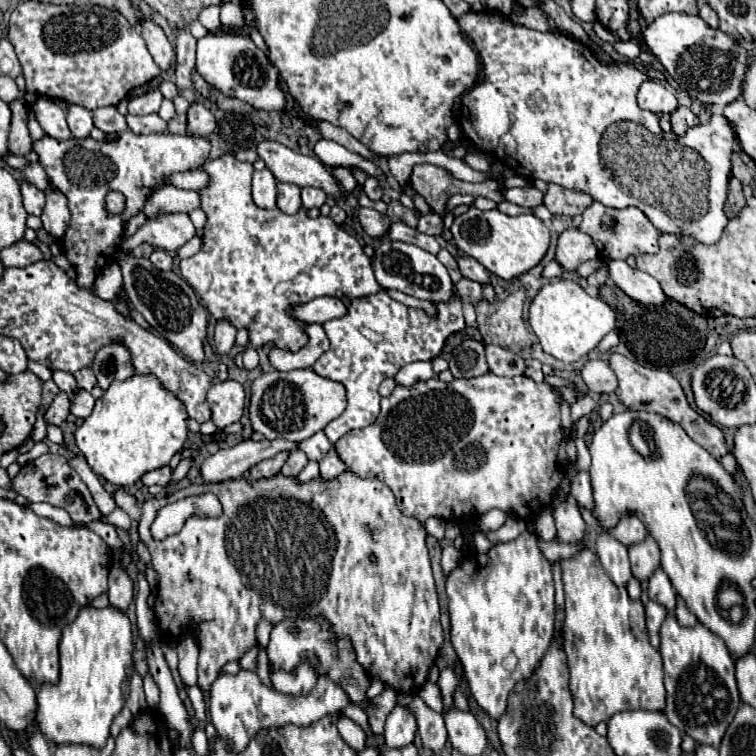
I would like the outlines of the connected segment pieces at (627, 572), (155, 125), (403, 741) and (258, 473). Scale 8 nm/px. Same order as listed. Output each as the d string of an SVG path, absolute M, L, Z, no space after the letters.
M607 532L597 536L597 556L605 568L605 572L609 574L609 578L617 584L617 586L625 586L631 578L631 568L629 568L629 556L627 556L627 548L617 542L615 538L611 538Z
M127 114L127 126L135 132L135 134L161 134L167 130L167 122L161 120L157 114L147 114L147 116L131 116Z
M397 704L391 712L391 716L387 716L387 724L385 724L387 746L403 748L413 742L415 732L417 732L417 722L415 722L413 710L409 710L409 706Z
M285 450L285 452L279 452L279 454L275 454L273 458L269 458L269 460L263 460L263 462L259 462L259 464L255 464L255 466L251 468L251 472L249 472L249 480L271 478L271 476L279 474L279 470L281 470L281 466L285 464L287 456L289 456L289 450Z

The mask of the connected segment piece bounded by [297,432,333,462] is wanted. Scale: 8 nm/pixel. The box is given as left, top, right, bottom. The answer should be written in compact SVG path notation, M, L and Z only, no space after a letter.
M317 432L317 434L313 434L311 438L299 442L297 446L299 446L299 450L303 450L303 452L307 454L309 460L317 460L317 462L319 462L319 460L329 452L329 448L331 448L333 444L327 440L325 432Z

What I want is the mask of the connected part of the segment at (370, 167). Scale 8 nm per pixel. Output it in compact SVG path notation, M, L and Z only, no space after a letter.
M319 140L315 144L315 154L327 166L357 166L357 168L365 170L369 176L383 180L383 172L371 160L349 152L347 148L343 148L341 144L337 144L333 140Z

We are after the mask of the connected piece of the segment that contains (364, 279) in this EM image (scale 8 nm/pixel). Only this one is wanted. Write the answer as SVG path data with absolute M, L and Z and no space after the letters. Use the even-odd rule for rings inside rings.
M223 154L215 160L203 162L199 170L207 172L209 176L209 184L199 190L201 210L207 214L207 224L201 236L201 250L191 258L181 260L181 276L191 288L195 288L215 320L229 320L237 330L245 328L253 348L269 346L297 352L307 344L307 334L303 334L305 324L299 324L293 318L293 308L307 304L319 296L353 300L381 290L375 284L371 258L365 256L361 244L349 232L337 226L329 216L311 218L307 216L307 208L299 208L295 214L285 214L279 208L263 210L255 206L251 196L251 164ZM281 282L289 282L289 288L285 294L275 294L275 288Z

